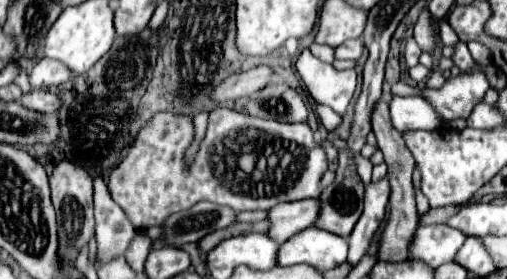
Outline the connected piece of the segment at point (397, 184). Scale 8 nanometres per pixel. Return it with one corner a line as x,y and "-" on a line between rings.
379,101
377,109
373,113
373,133
377,137
377,145
385,155
385,163
389,167
387,179
391,185
391,217
387,221
387,227
383,231
381,237
381,247
379,247
379,259
381,261
405,261
409,259
409,247
413,243
415,231
419,227
419,215
415,209
415,187
413,187
413,169
415,169
415,161
411,151
405,147
405,141
401,137
401,133
391,125
391,117
389,117
389,107
387,103

